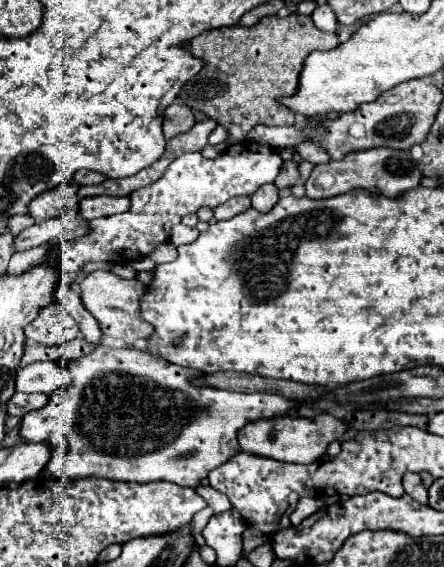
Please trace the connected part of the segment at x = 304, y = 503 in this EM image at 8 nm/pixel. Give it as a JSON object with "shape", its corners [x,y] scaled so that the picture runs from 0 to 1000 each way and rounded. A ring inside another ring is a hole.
{"shape":[[[678,882],[673,889],[669,889],[669,899],[655,907],[655,924],[664,928],[664,924],[678,924],[678,917],[687,917],[691,910],[700,910],[705,903],[714,903],[723,896],[723,889],[718,885],[705,885],[705,882]]]}

